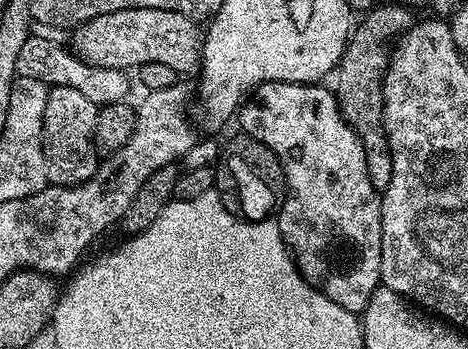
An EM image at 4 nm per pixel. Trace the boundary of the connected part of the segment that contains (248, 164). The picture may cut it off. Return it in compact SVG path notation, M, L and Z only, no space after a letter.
M248 136L242 139L242 142L237 142L230 148L229 155L226 153L223 161L216 167L215 186L225 205L234 214L247 222L263 222L280 207L286 197L285 173L271 148Z

